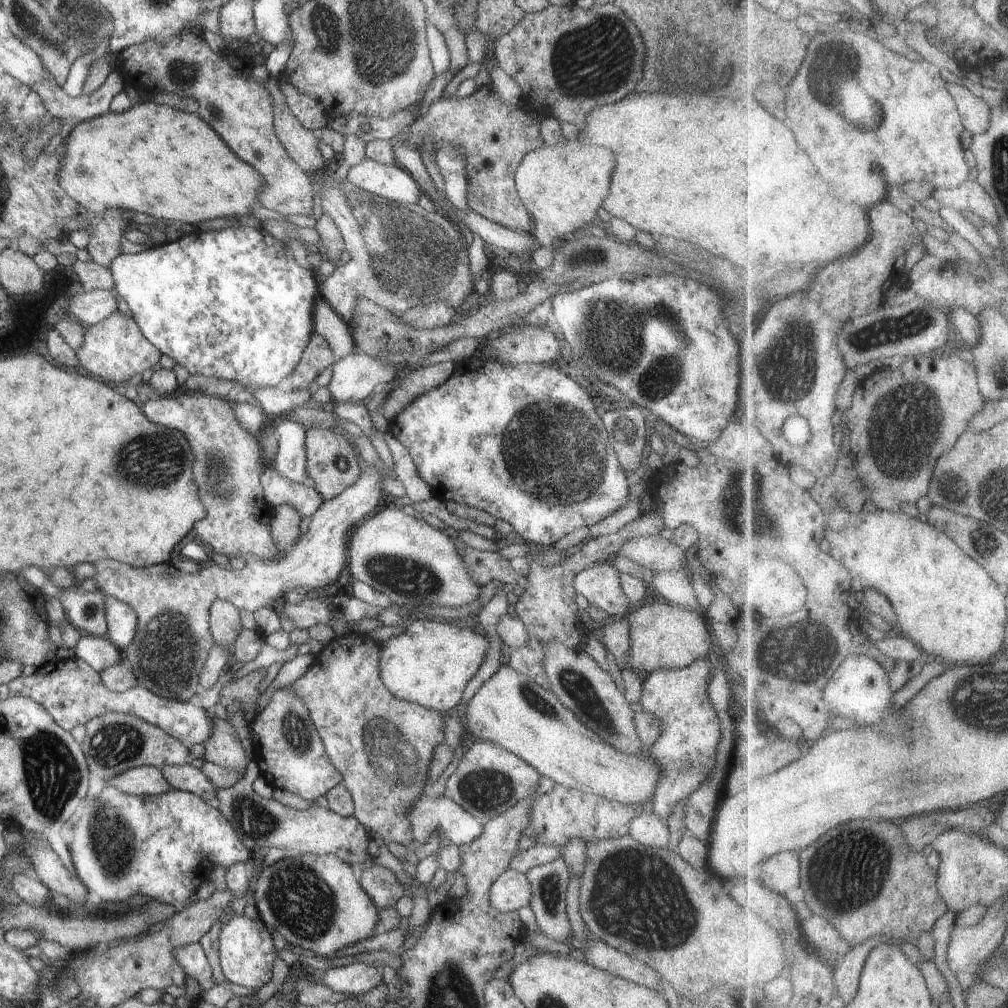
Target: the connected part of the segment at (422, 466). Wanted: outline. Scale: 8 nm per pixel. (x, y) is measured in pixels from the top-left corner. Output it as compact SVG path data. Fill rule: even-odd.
M476 355L456 361L453 376L449 376L448 380L445 380L440 386L414 397L393 419L389 420L387 432L393 434L394 438L409 450L418 474L431 486L434 497L444 502L461 504L465 508L474 506L478 510L492 514L498 520L509 522L513 530L528 540L532 547L540 545L547 548L550 544L554 545L569 532L597 524L618 512L628 502L629 489L631 488L628 485L628 475L617 459L611 434L605 429L600 416L596 414L596 406L592 402L592 396L580 386L578 378L566 376L556 366L544 363L505 365L496 358L484 359Z

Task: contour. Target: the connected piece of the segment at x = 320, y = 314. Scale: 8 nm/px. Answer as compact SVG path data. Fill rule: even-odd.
M320 296L315 302L313 330L323 336L329 344L336 360L340 360L354 352L355 344L350 326L338 313Z

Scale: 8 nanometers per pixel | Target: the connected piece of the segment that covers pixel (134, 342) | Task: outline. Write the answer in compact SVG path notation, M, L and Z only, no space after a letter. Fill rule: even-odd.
M114 311L98 324L88 328L84 344L76 352L79 358L79 371L116 384L127 382L132 376L138 376L144 370L152 368L162 355L149 340L144 338L139 324L136 324L132 317L119 311Z

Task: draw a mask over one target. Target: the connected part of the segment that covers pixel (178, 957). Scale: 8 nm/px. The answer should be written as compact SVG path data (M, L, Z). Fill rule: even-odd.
M200 942L176 946L173 956L180 968L183 968L185 976L196 979L204 992L215 985L212 967Z

